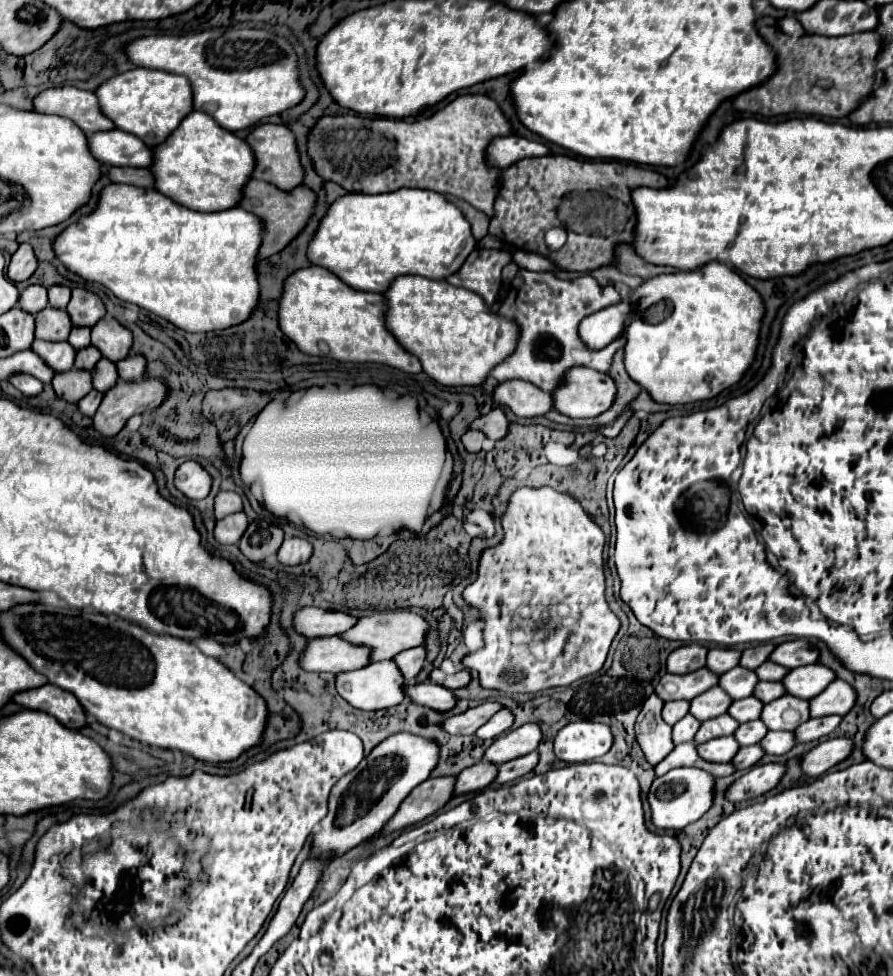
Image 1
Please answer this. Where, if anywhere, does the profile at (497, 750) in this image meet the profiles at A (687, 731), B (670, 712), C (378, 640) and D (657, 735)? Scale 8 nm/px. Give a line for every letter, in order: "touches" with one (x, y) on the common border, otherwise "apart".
A: apart
B: apart
C: apart
D: apart

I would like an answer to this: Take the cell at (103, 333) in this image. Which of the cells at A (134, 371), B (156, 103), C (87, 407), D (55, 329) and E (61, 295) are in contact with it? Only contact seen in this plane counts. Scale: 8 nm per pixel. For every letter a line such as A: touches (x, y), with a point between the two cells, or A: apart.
A: touches (123, 358)
B: apart
C: apart
D: apart
E: apart

